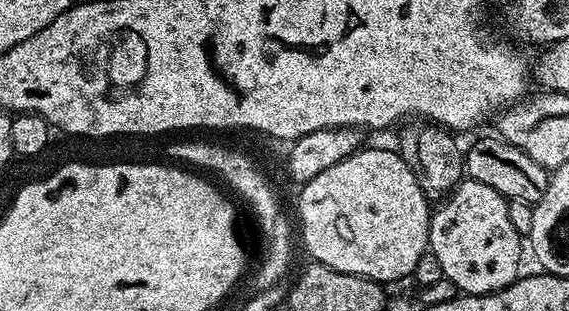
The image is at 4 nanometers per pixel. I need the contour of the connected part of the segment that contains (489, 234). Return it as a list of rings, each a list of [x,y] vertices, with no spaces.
[[[465,177],[438,207],[429,216],[429,251],[439,261],[442,276],[455,281],[458,292],[489,295],[519,278],[523,237],[507,217],[509,204],[504,195]]]

